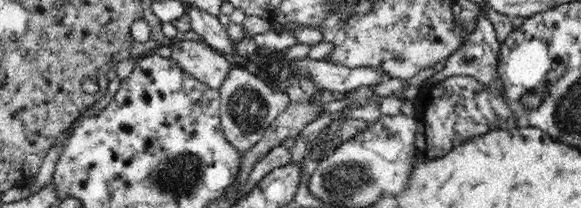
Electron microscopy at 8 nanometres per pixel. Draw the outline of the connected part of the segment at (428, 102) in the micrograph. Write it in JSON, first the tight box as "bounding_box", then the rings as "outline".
{"bounding_box":[412,75,521,160],"outline":[[[454,75],[425,83],[412,101],[413,118],[417,121],[415,145],[426,160],[442,158],[452,148],[475,135],[486,134],[490,130],[510,130],[521,123],[502,97],[470,75]]]}

